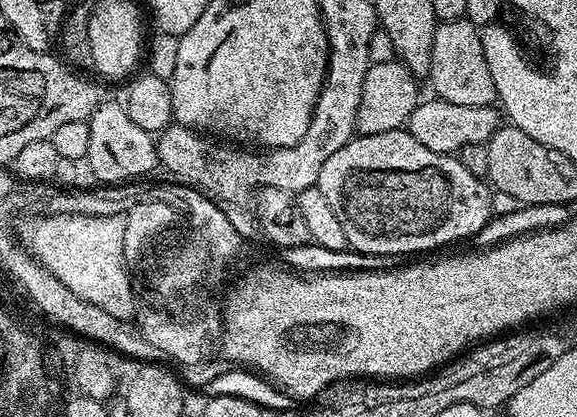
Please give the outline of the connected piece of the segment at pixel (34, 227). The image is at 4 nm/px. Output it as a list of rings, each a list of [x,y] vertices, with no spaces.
[[[47,213],[44,219],[27,219],[18,224],[17,239],[22,246],[30,251],[38,263],[61,285],[73,289],[81,301],[89,301],[93,305],[105,309],[105,313],[113,313],[113,317],[130,320],[136,314],[135,290],[131,287],[131,273],[127,270],[127,262],[123,260],[123,246],[125,245],[126,214],[122,215],[72,215],[70,213]]]

